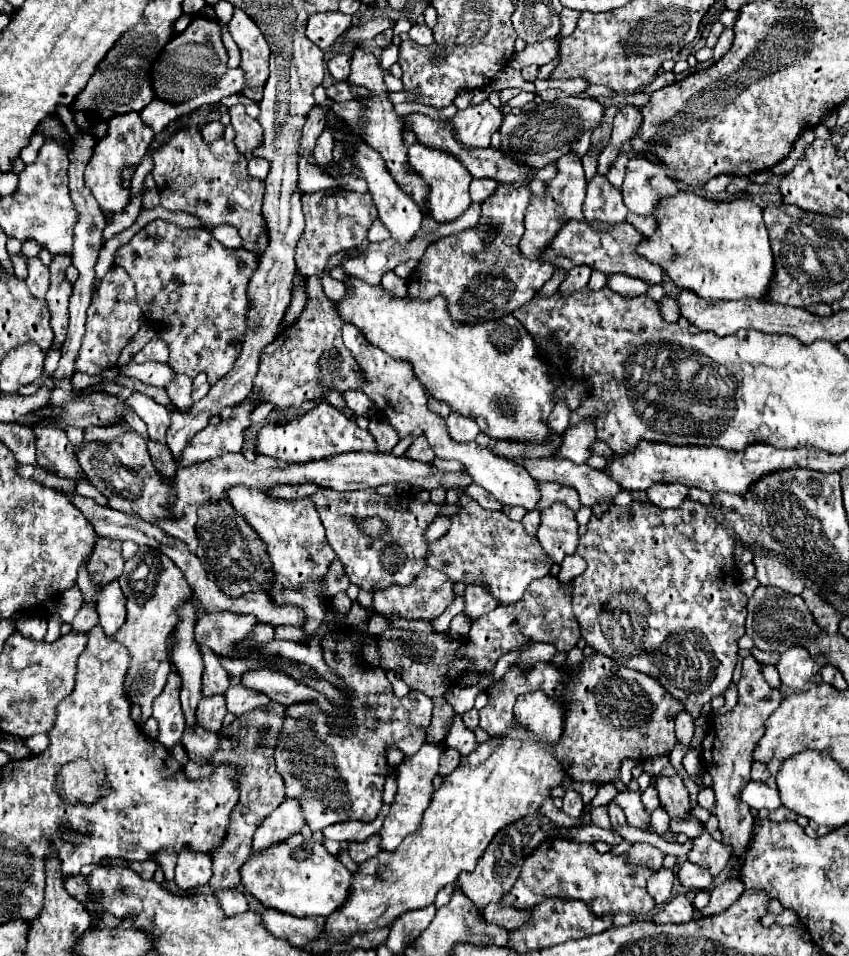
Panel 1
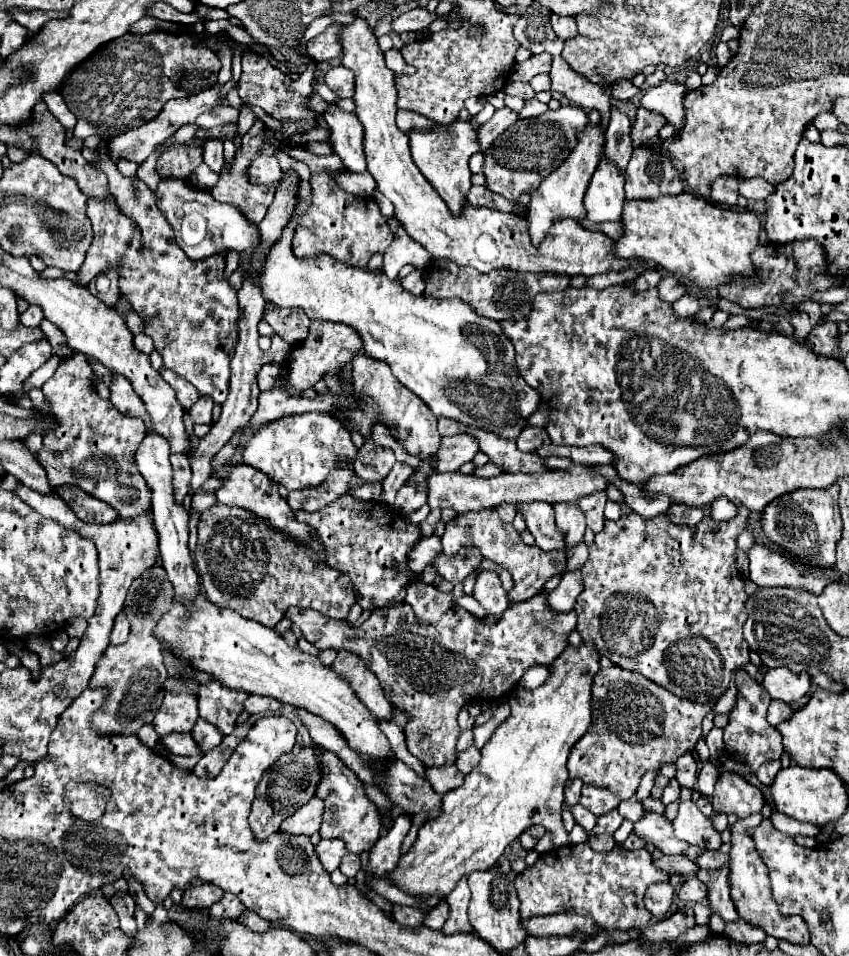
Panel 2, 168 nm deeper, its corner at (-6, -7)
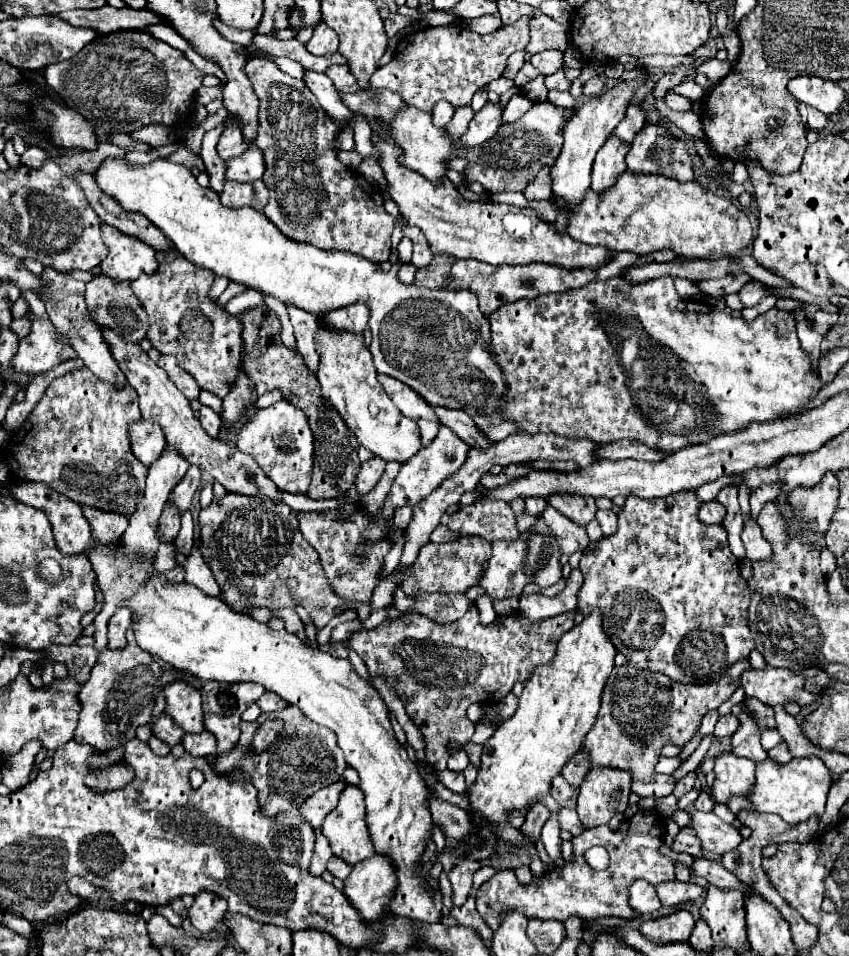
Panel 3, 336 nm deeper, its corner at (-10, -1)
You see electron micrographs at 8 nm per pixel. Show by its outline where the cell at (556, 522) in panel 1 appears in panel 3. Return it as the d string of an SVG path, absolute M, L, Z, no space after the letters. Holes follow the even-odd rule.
M554 497L554 499L546 499L554 509L558 509L562 515L566 515L568 519L572 519L574 523L586 527L594 515L596 515L596 505L594 499L562 499L562 497Z

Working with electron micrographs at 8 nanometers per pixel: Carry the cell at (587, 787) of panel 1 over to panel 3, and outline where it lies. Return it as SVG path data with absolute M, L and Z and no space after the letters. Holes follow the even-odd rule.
M590 769L580 785L578 815L586 829L608 823L616 813L624 813L630 795L630 773L618 769Z

